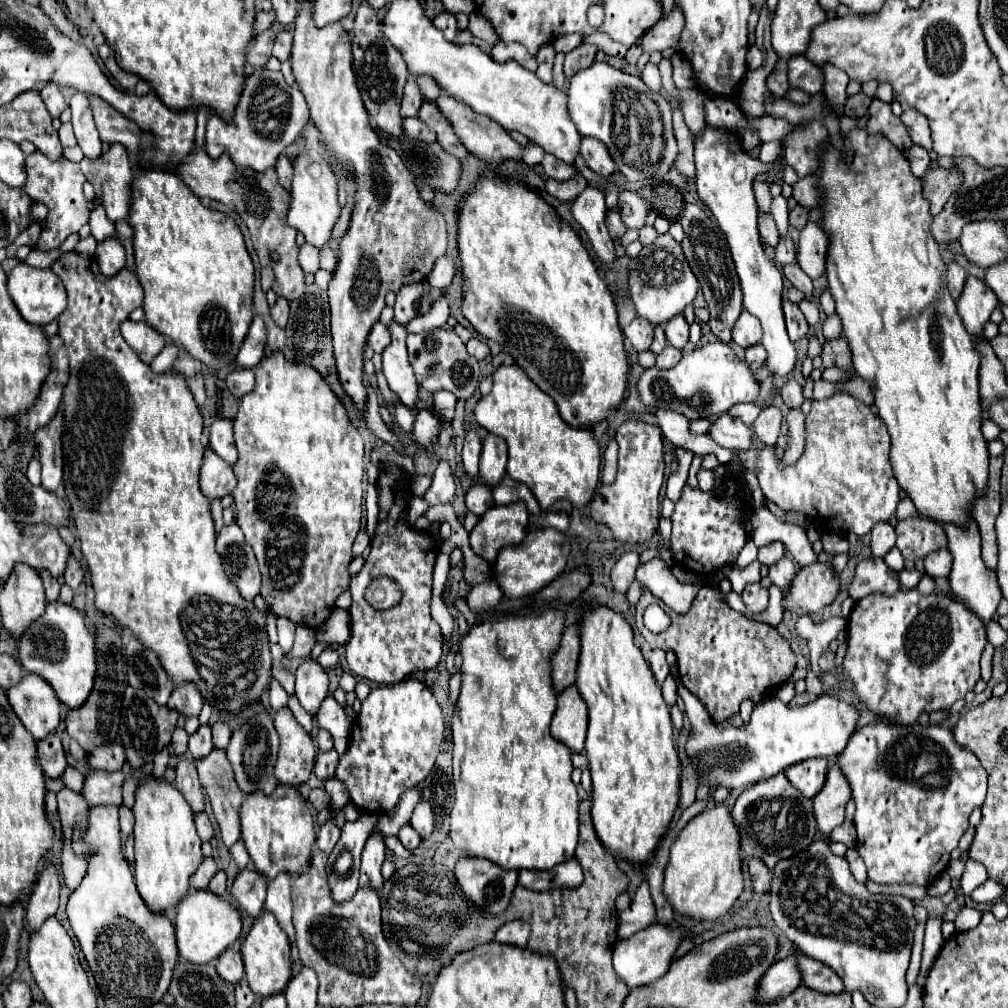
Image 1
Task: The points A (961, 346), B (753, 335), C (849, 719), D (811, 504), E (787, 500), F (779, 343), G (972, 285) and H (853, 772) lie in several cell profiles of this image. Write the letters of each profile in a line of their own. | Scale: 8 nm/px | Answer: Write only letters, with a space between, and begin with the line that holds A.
A
B
C
D E
F
G
H

